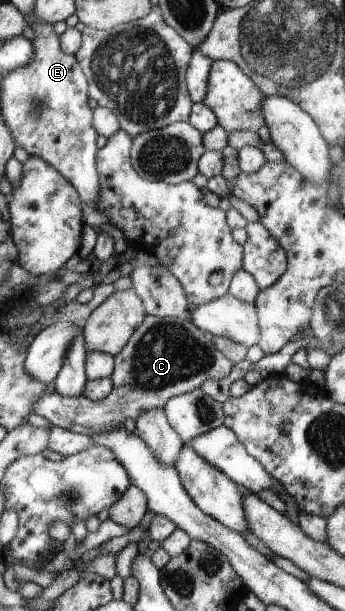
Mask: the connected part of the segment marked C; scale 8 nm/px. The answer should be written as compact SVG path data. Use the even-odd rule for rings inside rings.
M183 314L182 316L166 316L163 320L148 317L136 327L126 346L114 357L115 367L109 376L113 382L113 389L105 399L91 401L84 399L82 395L65 397L54 391L46 393L44 397L37 398L36 409L33 410L33 413L46 418L55 427L90 437L92 433L124 427L124 421L127 418L136 420L144 411L163 407L175 396L200 389L200 385L205 380L224 378L234 366L233 362L230 362L230 359L226 358L212 341L206 339L206 332L194 326L194 323L186 321L184 317Z

